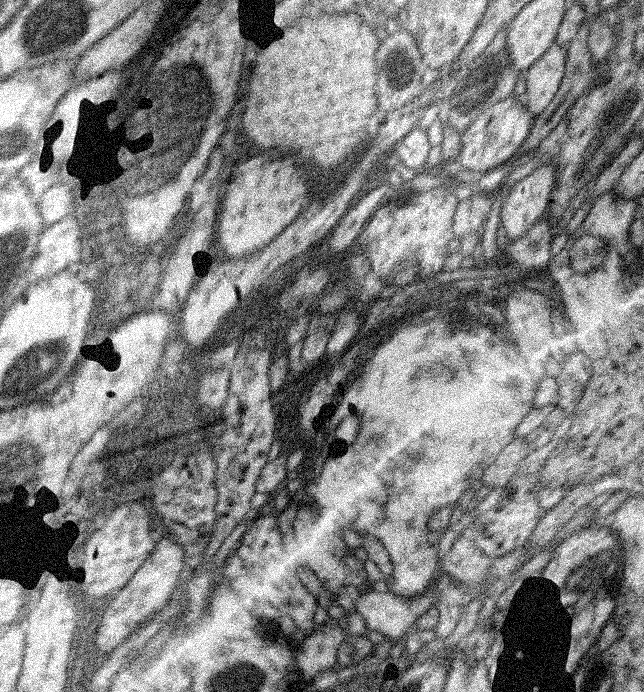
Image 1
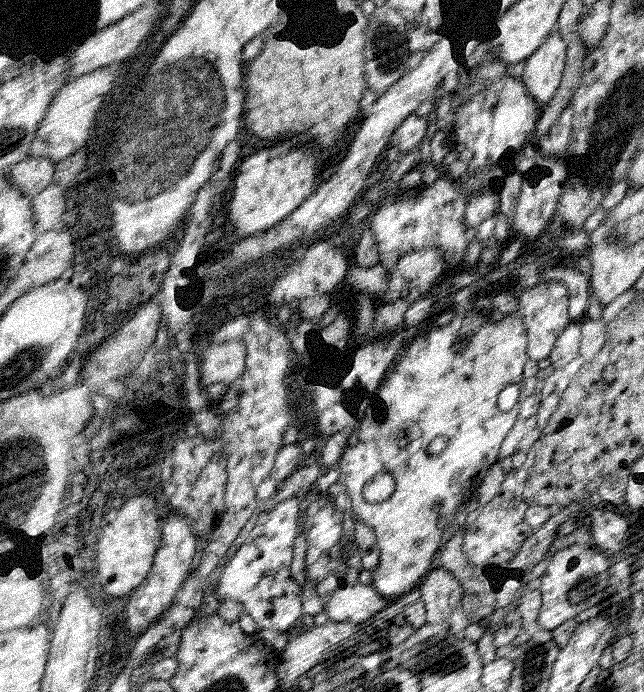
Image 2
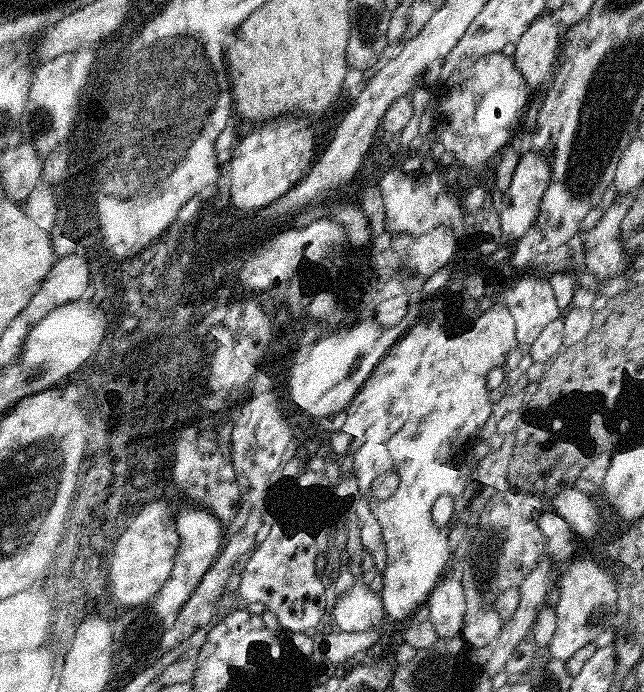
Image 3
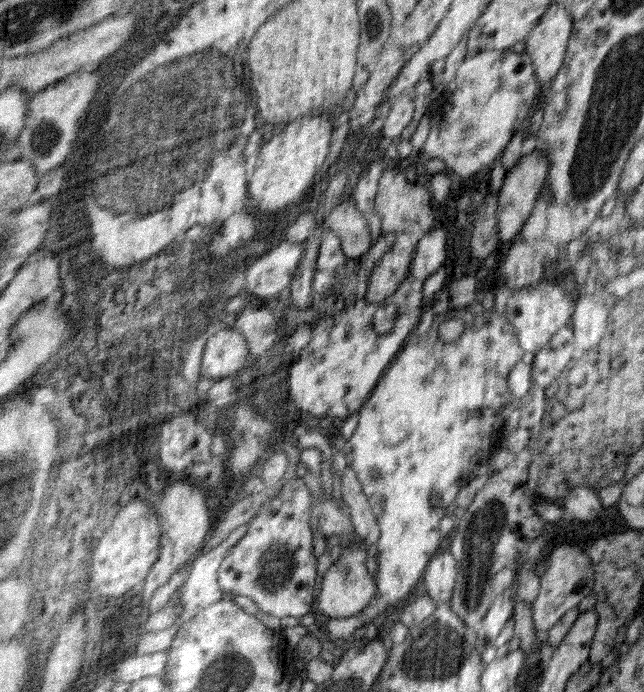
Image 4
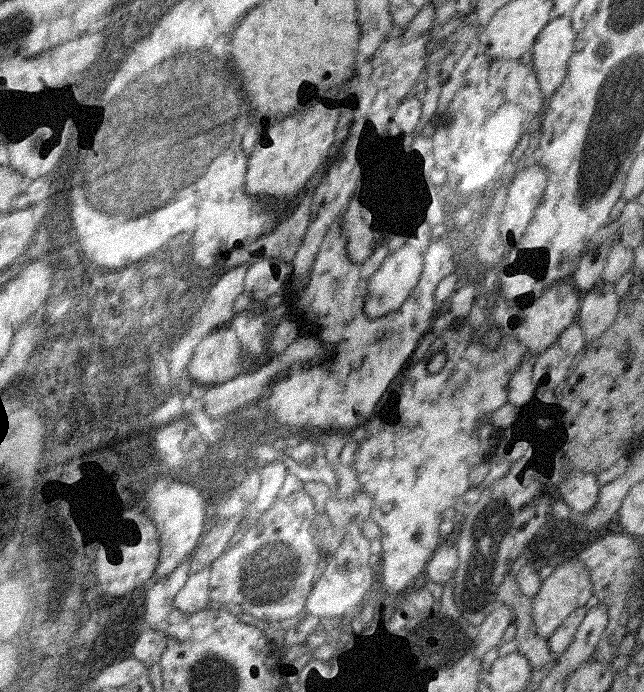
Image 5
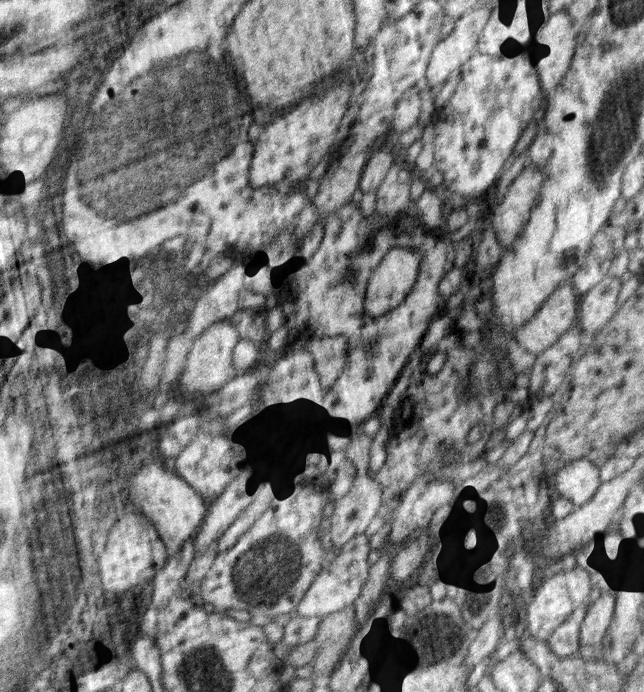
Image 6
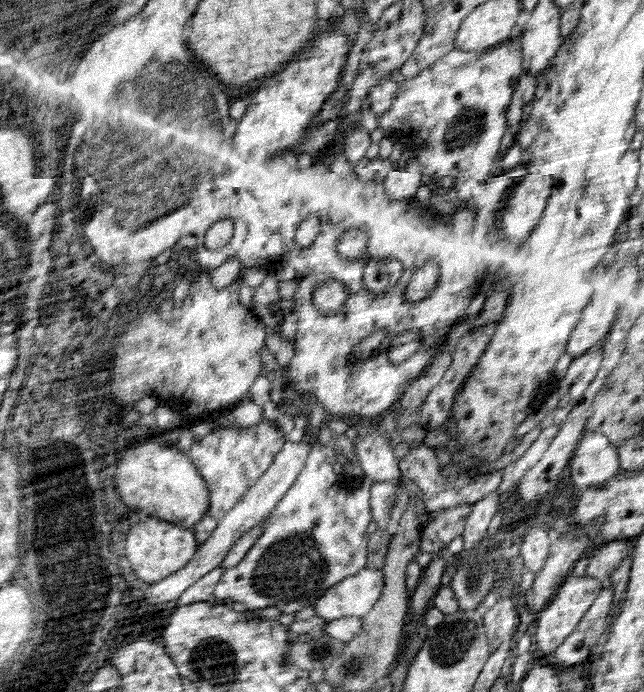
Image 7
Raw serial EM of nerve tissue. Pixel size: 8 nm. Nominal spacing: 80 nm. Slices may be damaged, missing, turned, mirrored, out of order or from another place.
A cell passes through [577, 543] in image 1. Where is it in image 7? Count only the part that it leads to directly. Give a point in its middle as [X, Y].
[575, 596]

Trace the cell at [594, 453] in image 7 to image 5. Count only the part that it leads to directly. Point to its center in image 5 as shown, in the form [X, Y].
[580, 491]

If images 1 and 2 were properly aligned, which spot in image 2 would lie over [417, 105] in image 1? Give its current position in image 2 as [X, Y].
[412, 91]

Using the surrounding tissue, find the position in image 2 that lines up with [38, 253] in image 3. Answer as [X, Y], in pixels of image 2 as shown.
[10, 237]

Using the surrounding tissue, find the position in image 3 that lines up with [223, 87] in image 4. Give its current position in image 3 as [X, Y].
[199, 72]

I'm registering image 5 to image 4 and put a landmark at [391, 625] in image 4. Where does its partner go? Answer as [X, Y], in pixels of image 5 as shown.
[390, 619]

